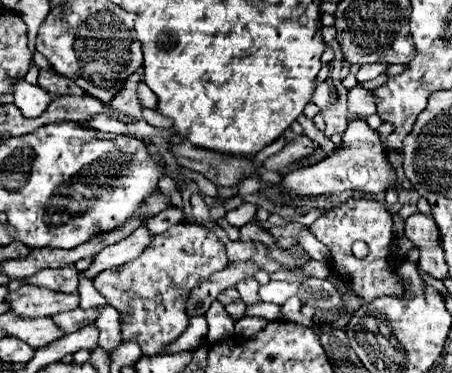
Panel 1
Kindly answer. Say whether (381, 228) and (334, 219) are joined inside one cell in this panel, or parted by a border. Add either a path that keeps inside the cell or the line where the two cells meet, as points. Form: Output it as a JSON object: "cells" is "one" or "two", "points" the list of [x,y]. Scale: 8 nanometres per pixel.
{"cells":"one","points":[[369,234],[343,228]]}

